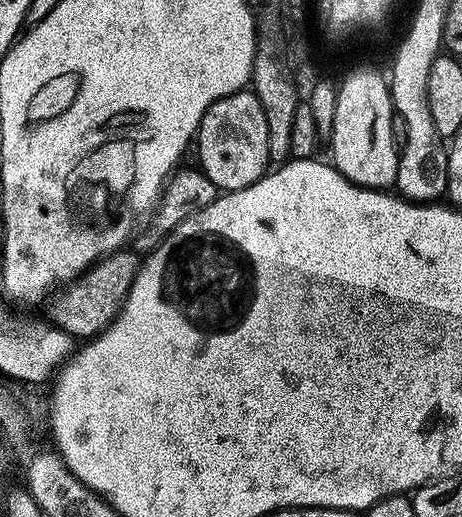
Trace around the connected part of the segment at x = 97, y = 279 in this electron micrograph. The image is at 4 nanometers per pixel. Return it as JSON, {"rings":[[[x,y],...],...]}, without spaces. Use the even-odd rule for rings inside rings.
{"rings":[[[120,250],[104,256],[98,264],[92,264],[79,279],[72,280],[62,290],[56,291],[50,301],[50,323],[73,338],[94,338],[104,332],[123,309],[125,298],[139,273],[141,256],[127,251]]]}

